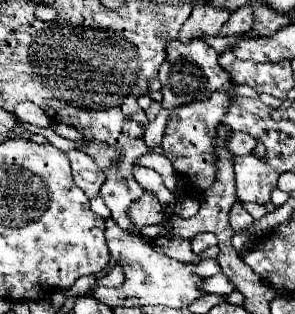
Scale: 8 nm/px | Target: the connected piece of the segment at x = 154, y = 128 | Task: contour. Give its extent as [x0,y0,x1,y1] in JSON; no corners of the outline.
[144,110,168,148]

